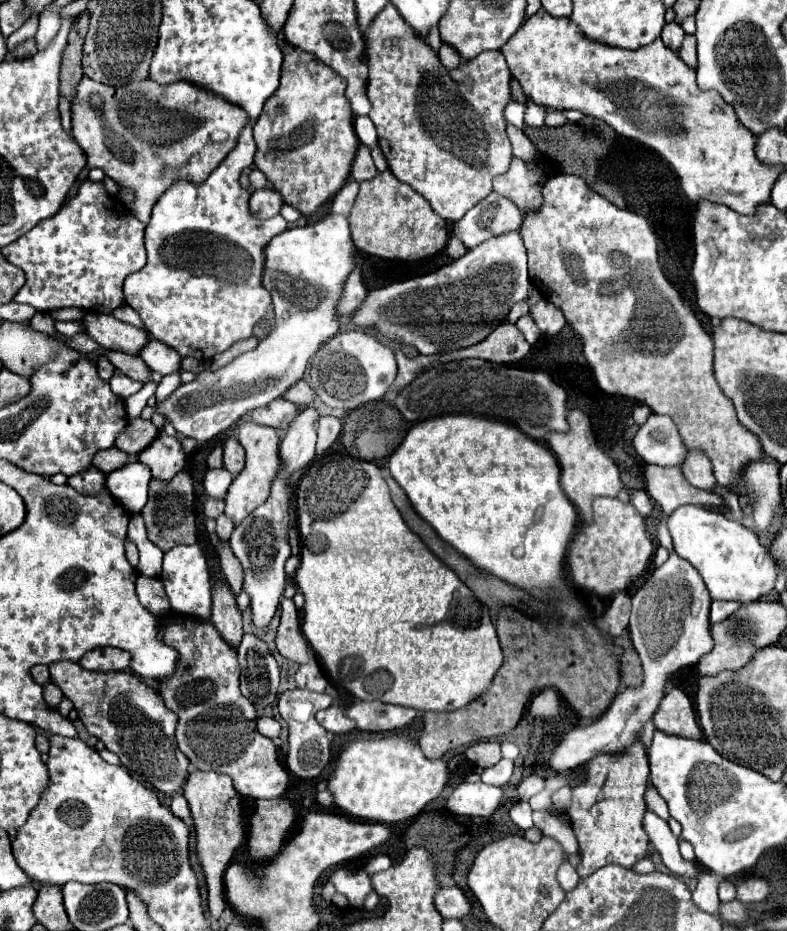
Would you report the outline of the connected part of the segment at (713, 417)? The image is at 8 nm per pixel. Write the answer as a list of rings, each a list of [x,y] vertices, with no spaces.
[[[554,174],[548,178],[548,182],[544,184],[544,204],[540,208],[538,214],[528,214],[524,218],[524,224],[520,228],[520,236],[524,240],[524,246],[526,246],[526,254],[528,254],[528,272],[530,272],[530,280],[532,284],[536,284],[536,288],[540,290],[542,298],[546,298],[548,302],[552,302],[554,306],[558,306],[562,310],[562,314],[566,316],[568,324],[574,328],[574,332],[580,336],[582,340],[582,352],[588,360],[588,364],[592,366],[594,370],[594,376],[596,376],[596,382],[598,386],[606,392],[606,394],[620,394],[620,396],[626,396],[626,398],[634,398],[646,406],[652,408],[652,412],[656,414],[668,414],[680,434],[682,434],[682,440],[686,444],[688,450],[700,450],[704,452],[712,466],[714,466],[714,476],[718,480],[718,484],[736,494],[738,492],[738,480],[740,480],[740,474],[744,472],[744,468],[752,462],[758,462],[760,458],[764,458],[764,450],[760,446],[760,440],[756,434],[748,432],[748,428],[744,428],[734,412],[734,404],[732,400],[722,392],[722,388],[718,386],[716,378],[714,378],[714,370],[712,370],[712,336],[702,328],[700,320],[694,316],[692,308],[688,304],[684,304],[684,300],[680,298],[678,290],[666,280],[660,264],[658,264],[658,246],[656,246],[656,236],[652,232],[652,228],[648,226],[646,218],[632,212],[632,210],[622,210],[622,208],[616,208],[612,202],[608,202],[606,198],[602,198],[600,194],[596,194],[594,190],[590,190],[586,186],[586,182],[580,178],[580,176],[572,176],[572,174]]]

